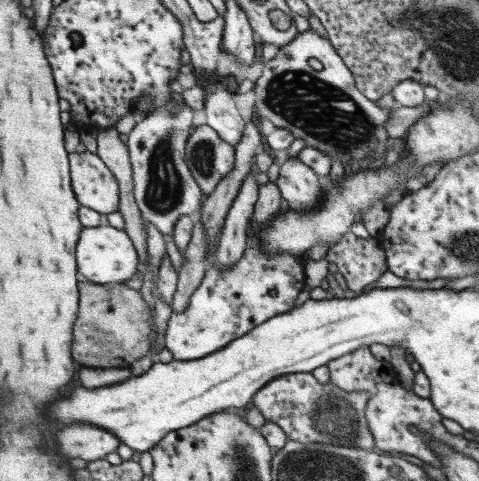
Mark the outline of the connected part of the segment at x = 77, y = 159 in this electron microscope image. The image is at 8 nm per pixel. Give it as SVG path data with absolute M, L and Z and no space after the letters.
M80 148L71 153L71 182L84 207L103 215L119 210L119 179L97 152Z

